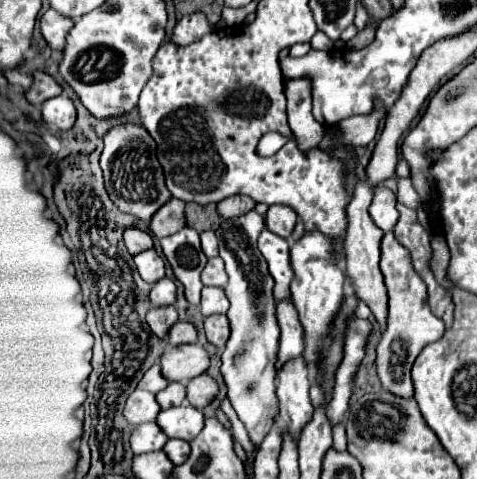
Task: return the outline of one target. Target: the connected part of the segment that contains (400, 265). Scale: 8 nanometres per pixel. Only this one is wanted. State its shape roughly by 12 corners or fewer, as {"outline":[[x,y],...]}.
{"outline":[[392,233],[380,271],[390,297],[376,347],[382,387],[410,399],[418,353],[444,335],[426,285]]}

